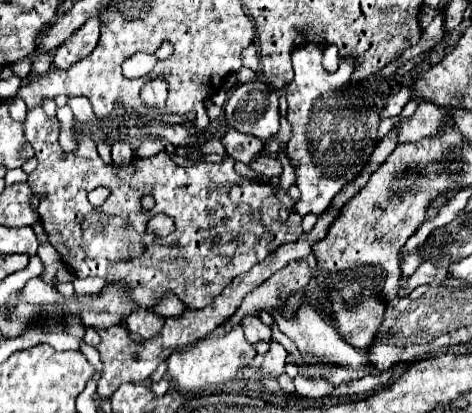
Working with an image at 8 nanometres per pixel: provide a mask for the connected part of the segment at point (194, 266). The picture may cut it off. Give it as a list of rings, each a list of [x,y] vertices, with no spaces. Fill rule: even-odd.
[[[34,107],[32,111],[28,111],[26,121],[24,121],[24,137],[26,137],[26,141],[28,141],[28,143],[34,147],[34,151],[36,151],[38,167],[36,167],[36,171],[32,171],[32,173],[28,175],[28,181],[26,181],[26,183],[28,183],[30,191],[40,197],[38,215],[40,215],[40,223],[42,223],[42,227],[44,227],[44,231],[46,231],[46,235],[48,235],[48,241],[52,243],[52,247],[58,251],[60,259],[72,269],[72,273],[74,273],[76,277],[80,277],[80,279],[82,279],[82,277],[102,277],[102,279],[106,279],[108,283],[126,285],[126,287],[128,287],[128,297],[130,297],[130,301],[134,301],[134,303],[140,305],[140,307],[152,309],[152,307],[156,307],[166,295],[176,295],[188,309],[202,309],[202,307],[206,307],[206,305],[232,281],[232,277],[244,273],[246,269],[250,269],[252,265],[256,265],[260,259],[264,259],[266,255],[270,255],[270,253],[276,249],[276,243],[292,243],[292,241],[296,241],[296,239],[302,235],[302,225],[300,225],[302,217],[294,211],[294,201],[288,197],[288,193],[284,193],[280,187],[278,187],[278,191],[274,191],[272,185],[270,185],[270,183],[264,183],[264,181],[254,183],[254,181],[242,179],[242,177],[234,171],[234,159],[232,159],[230,155],[226,155],[222,163],[206,163],[206,161],[204,161],[204,163],[196,163],[196,165],[190,165],[190,167],[182,167],[182,165],[174,163],[168,153],[158,153],[158,155],[146,157],[146,159],[132,159],[128,165],[122,165],[122,167],[120,167],[120,165],[116,165],[116,163],[104,165],[104,161],[102,161],[100,155],[96,153],[96,143],[94,143],[90,137],[76,133],[76,149],[74,149],[72,153],[68,153],[68,151],[64,151],[64,149],[60,147],[58,135],[60,135],[60,121],[58,121],[56,117],[48,117],[42,107]],[[96,187],[108,187],[108,189],[112,191],[110,199],[108,199],[102,207],[92,207],[92,205],[88,203],[88,193],[90,193],[92,189],[96,189]],[[146,193],[152,193],[154,199],[156,199],[156,207],[154,207],[152,211],[140,211],[140,197],[146,195]],[[158,213],[172,215],[174,221],[176,221],[176,231],[174,231],[172,235],[164,237],[164,239],[146,233],[146,223],[148,223],[154,215],[158,215]]]

